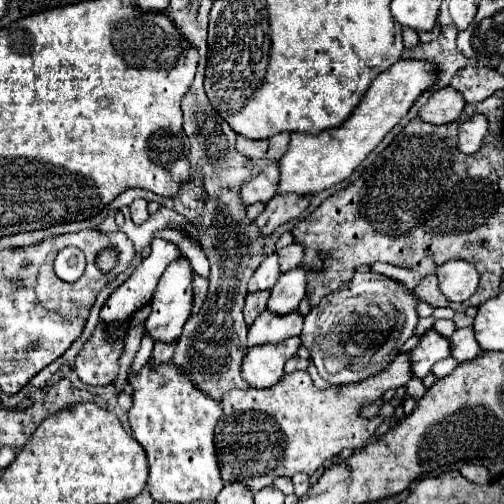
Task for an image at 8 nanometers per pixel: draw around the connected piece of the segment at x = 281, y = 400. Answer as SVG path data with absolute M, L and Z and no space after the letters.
M399 354L389 368L359 384L343 384L321 390L313 384L309 372L285 374L275 386L257 390L231 390L221 400L223 416L215 426L215 454L221 480L241 482L251 490L271 486L277 476L291 478L297 472L313 474L325 460L341 450L361 450L373 432L381 426L379 418L363 420L359 408L375 402L389 388L405 386L411 380L409 354Z

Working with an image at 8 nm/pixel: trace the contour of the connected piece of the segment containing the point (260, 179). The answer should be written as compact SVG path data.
M271 164L259 176L255 176L247 184L243 184L241 198L247 206L251 206L255 202L267 202L277 194L277 184L279 184L279 166Z

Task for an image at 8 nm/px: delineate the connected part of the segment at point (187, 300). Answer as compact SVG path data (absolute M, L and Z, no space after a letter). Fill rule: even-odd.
M185 256L177 258L173 264L167 266L167 270L163 272L155 296L151 300L151 316L145 320L143 328L145 332L153 338L153 342L165 342L165 344L173 344L177 342L177 338L181 336L181 328L187 322L189 314L191 314L191 306L193 306L193 288L191 288L191 280L193 280L193 268L189 264L189 260Z

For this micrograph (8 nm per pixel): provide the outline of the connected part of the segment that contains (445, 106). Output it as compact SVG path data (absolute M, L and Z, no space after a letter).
M445 86L445 88L435 90L429 96L429 100L425 102L425 106L419 112L419 118L429 124L447 124L447 122L459 118L463 106L465 106L463 96L457 90L453 90L451 86Z

